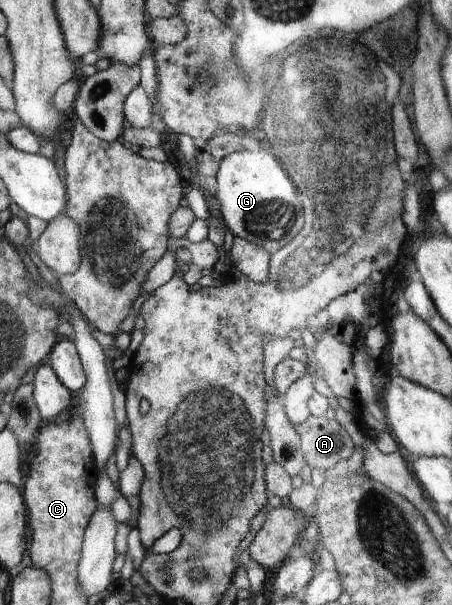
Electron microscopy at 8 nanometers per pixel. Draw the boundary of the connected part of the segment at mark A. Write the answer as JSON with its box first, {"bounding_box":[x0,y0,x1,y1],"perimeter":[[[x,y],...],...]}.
{"bounding_box":[295,415,355,471],"perimeter":[[[310,415],[295,430],[300,436],[303,458],[311,469],[326,471],[340,460],[348,459],[355,448],[350,436],[336,419]]]}

